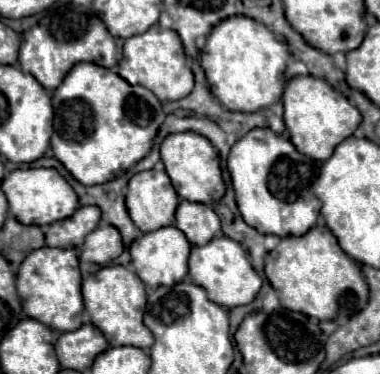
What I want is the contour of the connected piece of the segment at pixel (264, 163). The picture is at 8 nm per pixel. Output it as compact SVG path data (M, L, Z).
M255 128L245 134L229 152L227 168L233 180L239 212L253 228L263 234L301 236L315 226L321 202L311 192L319 164L297 152L297 148L283 136L269 128Z

